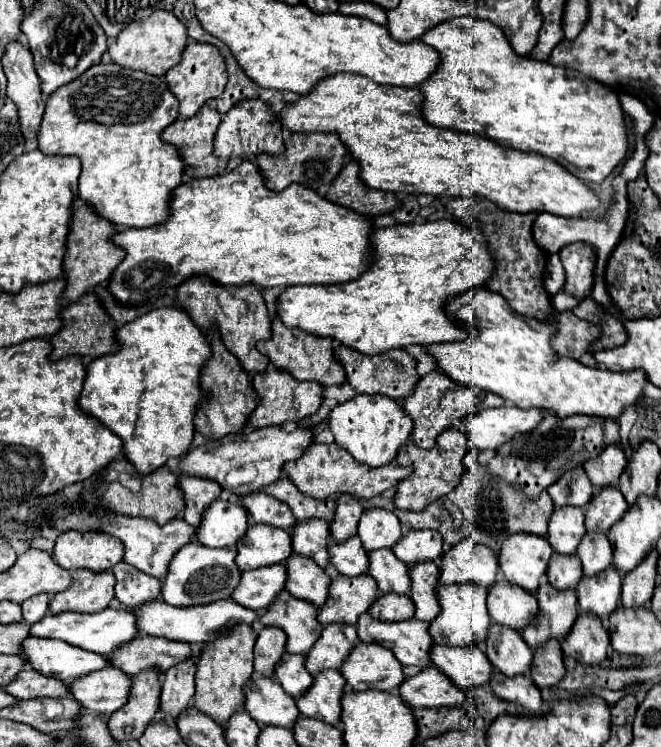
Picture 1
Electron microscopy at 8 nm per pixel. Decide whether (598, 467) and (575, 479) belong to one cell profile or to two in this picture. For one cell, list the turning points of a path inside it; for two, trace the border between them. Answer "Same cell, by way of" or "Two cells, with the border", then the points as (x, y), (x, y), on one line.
Two cells, with the border (582, 465), (584, 467), (584, 470), (586, 471), (587, 477), (590, 478), (592, 484), (597, 489)

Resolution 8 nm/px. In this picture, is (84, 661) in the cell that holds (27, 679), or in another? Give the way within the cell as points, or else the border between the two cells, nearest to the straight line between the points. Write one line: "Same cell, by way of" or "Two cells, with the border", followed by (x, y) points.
Two cells, with the border (28, 666), (31, 667), (31, 669), (36, 670), (36, 672), (43, 674), (44, 676), (51, 676), (52, 678), (67, 683)

